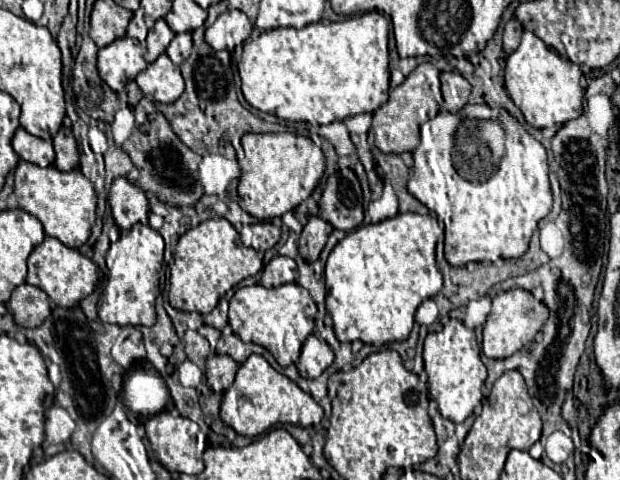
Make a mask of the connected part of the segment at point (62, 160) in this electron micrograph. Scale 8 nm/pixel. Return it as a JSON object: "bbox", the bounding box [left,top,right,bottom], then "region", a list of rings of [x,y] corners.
{"bbox":[52,127,80,171],"region":[[[60,127],[60,131],[52,139],[52,143],[54,143],[54,151],[56,151],[54,165],[60,171],[76,169],[80,159],[78,159],[78,145],[76,145],[76,139],[72,135],[72,129],[70,127]]]}

